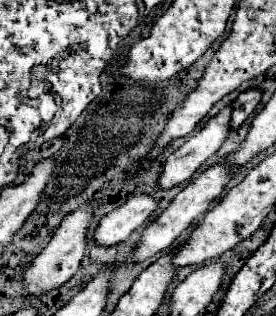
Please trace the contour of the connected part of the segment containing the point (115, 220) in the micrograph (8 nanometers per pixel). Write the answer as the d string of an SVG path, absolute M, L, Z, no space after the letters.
M139 194L131 196L125 204L121 204L117 210L109 212L101 218L95 240L101 246L113 246L129 238L129 234L145 224L145 220L159 208L159 202L151 194Z

